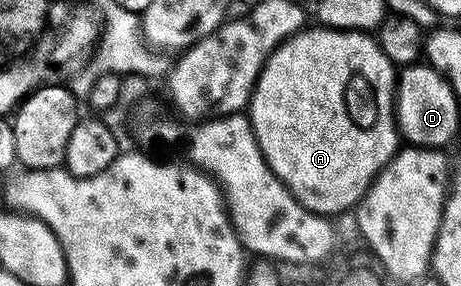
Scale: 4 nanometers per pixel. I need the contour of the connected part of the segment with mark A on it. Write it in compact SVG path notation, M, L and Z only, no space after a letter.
M303 29L297 35L290 36L268 56L266 63L262 66L262 72L258 75L258 80L254 82L254 91L250 94L248 118L262 156L266 158L266 166L272 169L272 173L276 173L278 180L289 189L292 197L296 197L298 204L316 215L337 217L342 212L357 208L374 178L386 168L400 150L400 132L396 122L396 67L388 61L388 57L384 57L377 42L369 34L361 31L335 31L333 29L310 30Z

